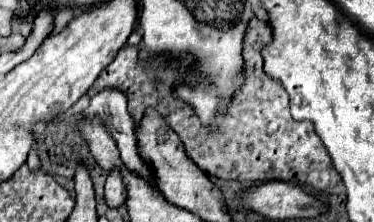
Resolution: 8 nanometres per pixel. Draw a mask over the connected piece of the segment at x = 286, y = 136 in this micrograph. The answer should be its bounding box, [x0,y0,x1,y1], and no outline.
[89,18,341,190]

